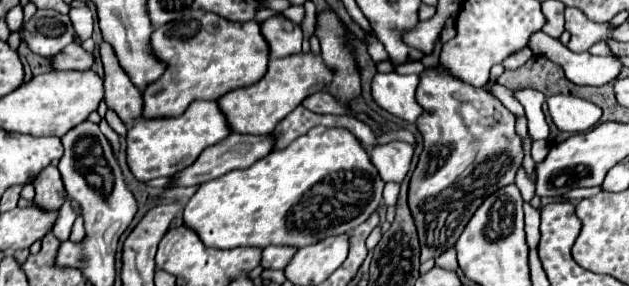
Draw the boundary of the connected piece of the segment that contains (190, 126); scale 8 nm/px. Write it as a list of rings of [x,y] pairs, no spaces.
[[[195,101],[187,111],[173,119],[153,119],[153,121],[135,121],[127,129],[127,165],[137,181],[149,181],[155,177],[171,177],[179,169],[191,165],[207,145],[219,143],[227,137],[229,127],[223,113],[217,107],[217,101]]]

